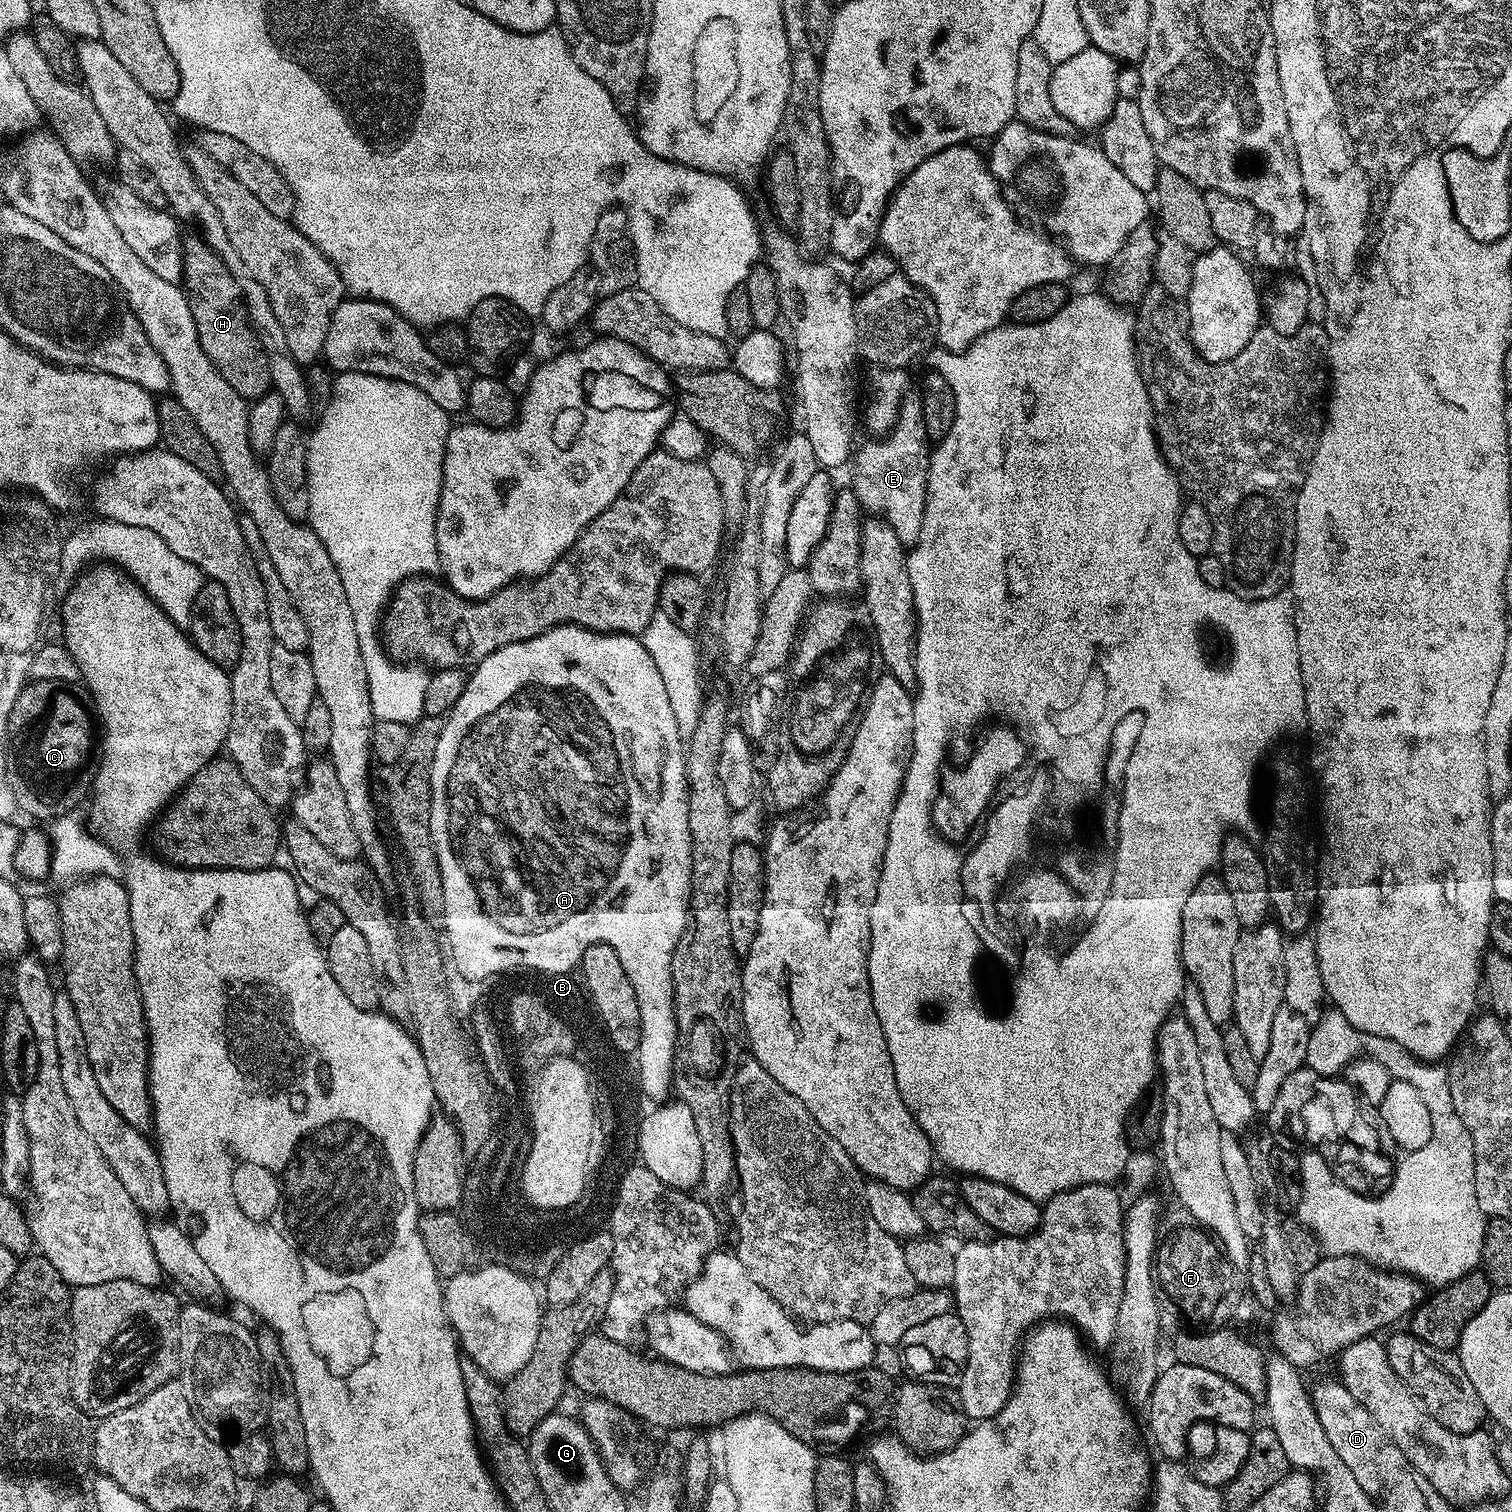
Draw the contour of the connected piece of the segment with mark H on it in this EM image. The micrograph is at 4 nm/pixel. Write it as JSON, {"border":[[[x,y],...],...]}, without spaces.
{"border":[[[185,235],[184,242],[184,279],[182,287],[188,295],[190,314],[194,314],[194,322],[198,330],[198,338],[202,342],[202,350],[206,350],[206,358],[214,362],[218,374],[238,390],[238,394],[251,402],[267,394],[272,388],[270,366],[266,362],[266,354],[256,337],[256,331],[248,320],[248,312],[244,309],[244,299],[240,296],[240,287],[236,285],[234,274],[226,270],[226,262],[210,250],[203,236]]]}

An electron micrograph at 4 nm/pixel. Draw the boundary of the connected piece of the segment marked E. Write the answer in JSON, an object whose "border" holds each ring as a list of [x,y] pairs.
{"border":[[[905,395],[896,425],[881,440],[884,440],[881,444],[868,444],[861,452],[859,449],[855,453],[854,491],[865,513],[887,522],[902,543],[911,546],[915,544],[922,526],[930,455],[930,441],[919,395]]]}

